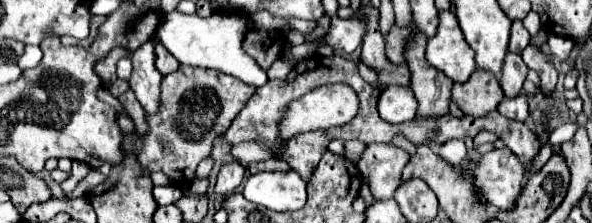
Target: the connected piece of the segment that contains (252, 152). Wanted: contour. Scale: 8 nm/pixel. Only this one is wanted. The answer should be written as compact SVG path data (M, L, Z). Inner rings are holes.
M249 141L245 145L237 145L231 149L231 155L243 165L247 167L249 163L253 161L265 161L269 159L269 151L267 151L267 145L265 143L255 143L255 141Z

